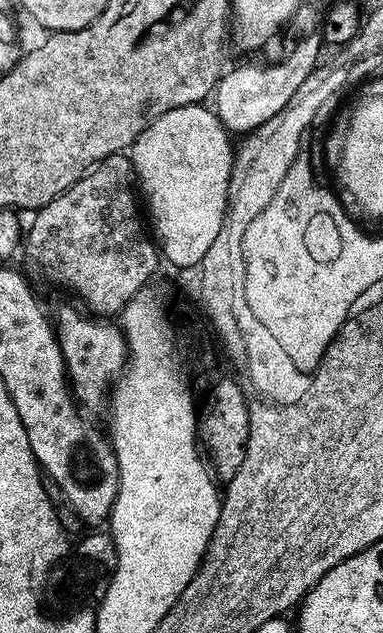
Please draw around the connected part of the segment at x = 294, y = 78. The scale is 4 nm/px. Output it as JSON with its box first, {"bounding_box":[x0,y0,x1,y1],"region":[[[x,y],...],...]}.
{"bounding_box":[211,33,323,137],"region":[[[313,33],[313,35],[303,36],[278,63],[245,63],[242,67],[235,68],[234,71],[232,69],[226,70],[211,96],[211,110],[217,114],[219,121],[230,136],[244,137],[249,132],[259,129],[275,113],[279,113],[291,101],[291,97],[298,92],[299,87],[303,85],[303,81],[307,79],[308,75],[318,68],[319,60],[323,55],[321,47],[323,48],[323,40],[320,34]]]}

